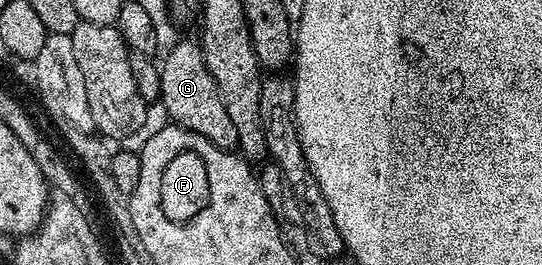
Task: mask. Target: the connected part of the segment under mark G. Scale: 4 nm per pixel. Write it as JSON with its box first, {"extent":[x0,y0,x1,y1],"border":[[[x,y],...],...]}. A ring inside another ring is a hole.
{"extent":[160,38,237,150],"border":[[[185,38],[178,39],[177,44],[167,56],[160,61],[161,70],[161,98],[160,107],[165,107],[165,112],[170,116],[172,123],[179,128],[186,128],[195,134],[199,134],[203,138],[207,138],[207,142],[211,142],[220,148],[230,150],[237,148],[237,135],[235,134],[235,125],[231,122],[231,117],[227,115],[227,109],[223,107],[223,98],[219,98],[219,90],[215,86],[215,78],[211,78],[211,74],[205,65],[205,59],[201,53],[200,43],[193,44]]]}

